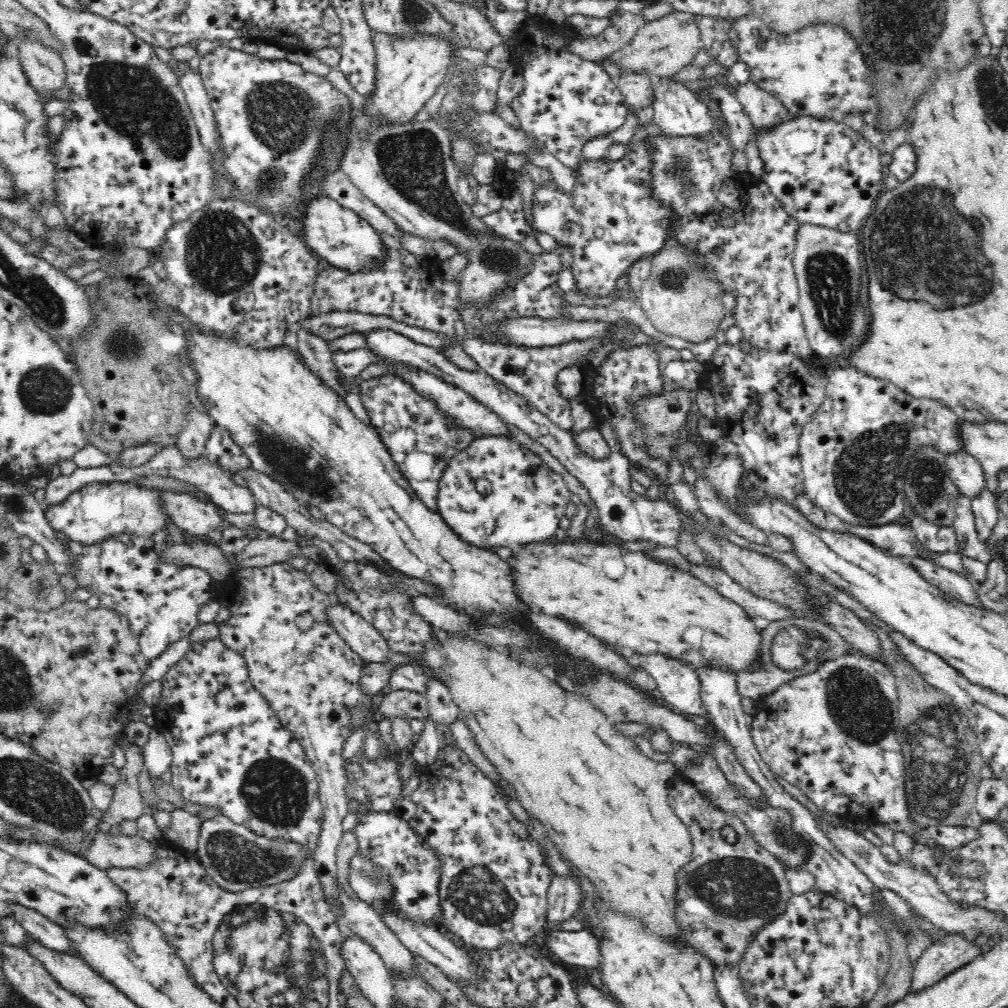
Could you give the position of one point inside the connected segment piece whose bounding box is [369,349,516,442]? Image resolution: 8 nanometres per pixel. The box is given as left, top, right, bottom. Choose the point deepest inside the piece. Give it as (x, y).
(461, 410)

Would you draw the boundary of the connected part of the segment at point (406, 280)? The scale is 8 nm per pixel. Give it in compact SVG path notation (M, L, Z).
M381 245L381 256L373 262L369 268L350 269L340 268L336 264L325 265L322 262L321 269L315 278L315 288L312 292L311 315L322 316L333 312L356 312L358 314L381 316L384 319L392 319L393 324L404 324L420 331L430 331L432 335L440 339L440 352L445 352L452 347L463 349L463 342L467 338L467 332L460 318L457 301L461 286L459 277L446 277L443 271L445 260L439 256L418 256L407 248L389 248Z

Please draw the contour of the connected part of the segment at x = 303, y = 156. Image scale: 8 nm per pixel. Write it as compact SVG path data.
M227 46L217 47L208 53L201 60L198 73L210 97L225 144L225 168L238 183L237 190L220 176L218 197L242 198L252 205L259 205L265 212L279 217L283 222L296 217L304 201L304 176L315 162L314 157L322 153L318 148L320 124L324 124L324 120L342 123L344 119L351 118L352 109L346 95L337 91L325 77L305 73L302 67L288 59L262 60L256 55Z

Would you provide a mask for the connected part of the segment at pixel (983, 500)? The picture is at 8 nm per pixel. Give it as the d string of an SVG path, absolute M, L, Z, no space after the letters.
M985 486L978 494L971 497L971 505L976 515L978 535L983 541L998 523L1000 511L997 496L994 491Z

